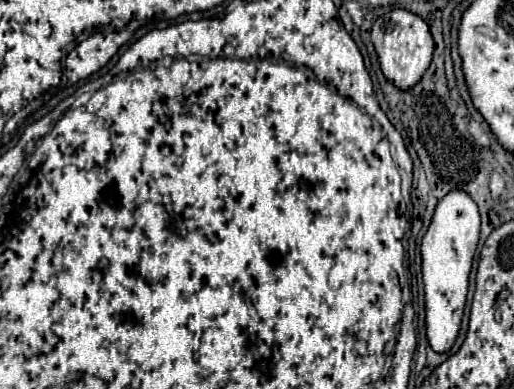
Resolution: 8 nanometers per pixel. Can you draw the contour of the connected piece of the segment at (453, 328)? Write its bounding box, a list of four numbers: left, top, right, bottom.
[421,191,479,353]

